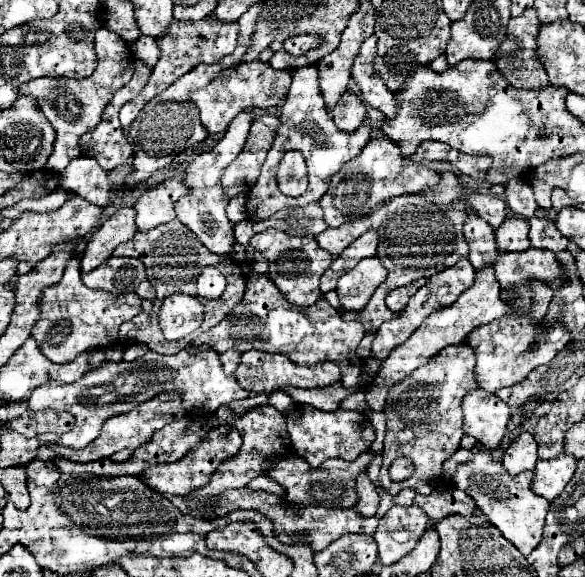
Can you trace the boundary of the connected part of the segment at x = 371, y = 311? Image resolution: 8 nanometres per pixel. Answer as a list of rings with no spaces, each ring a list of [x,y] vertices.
[[[370,299],[370,303],[364,307],[364,311],[360,313],[360,323],[364,325],[364,329],[366,331],[378,331],[378,327],[384,323],[384,321],[388,321],[388,319],[392,319],[392,317],[396,317],[398,313],[392,313],[388,307],[386,307],[386,303],[384,303],[384,299]]]

